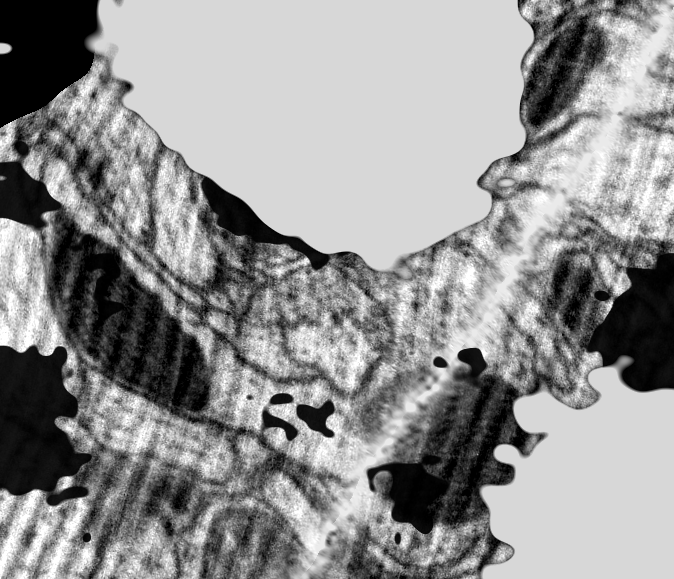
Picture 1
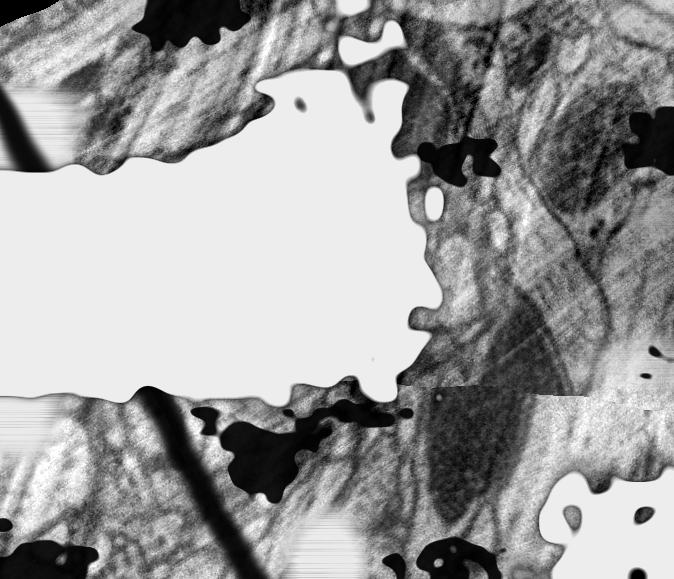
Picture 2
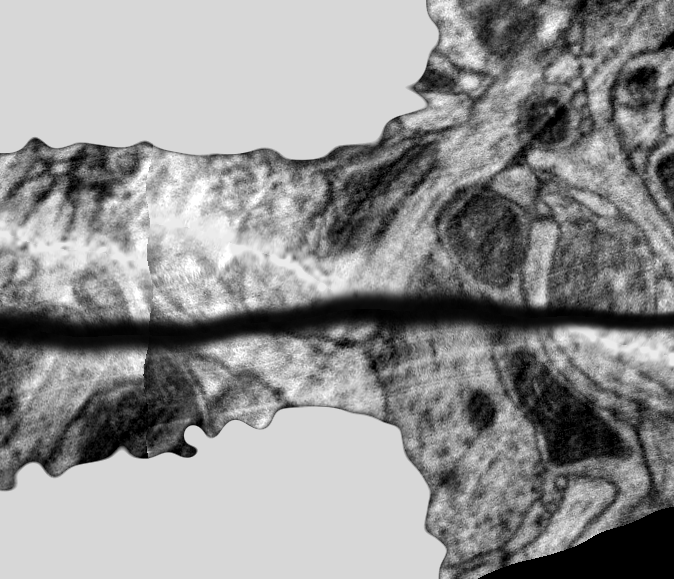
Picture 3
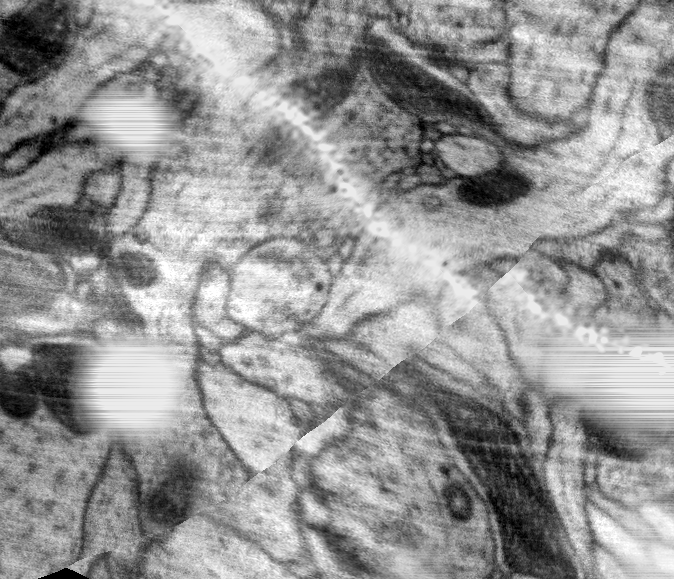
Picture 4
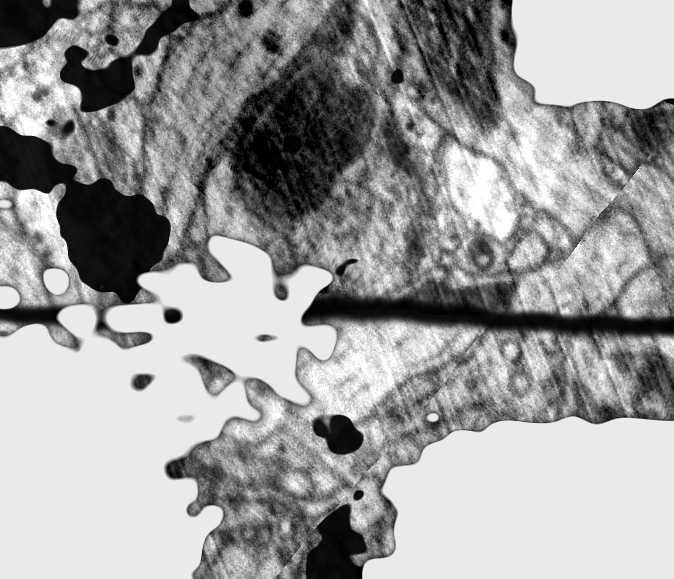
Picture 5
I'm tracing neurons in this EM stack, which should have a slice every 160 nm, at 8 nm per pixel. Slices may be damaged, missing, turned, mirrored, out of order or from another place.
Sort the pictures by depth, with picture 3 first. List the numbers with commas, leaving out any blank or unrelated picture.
3, 4, 1, 2, 5

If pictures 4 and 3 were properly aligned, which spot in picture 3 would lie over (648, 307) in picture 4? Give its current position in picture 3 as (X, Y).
(595, 206)

